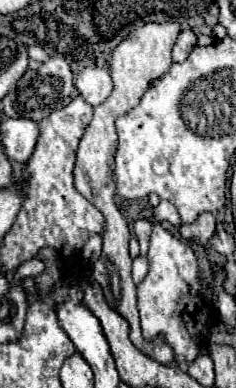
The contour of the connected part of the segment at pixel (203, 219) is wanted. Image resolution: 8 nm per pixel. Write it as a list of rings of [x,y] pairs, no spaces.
[[[204,213],[198,217],[196,223],[182,225],[180,233],[182,233],[182,237],[188,237],[190,241],[194,241],[198,245],[206,245],[208,239],[214,235],[214,227],[216,227],[216,217],[212,213]]]

